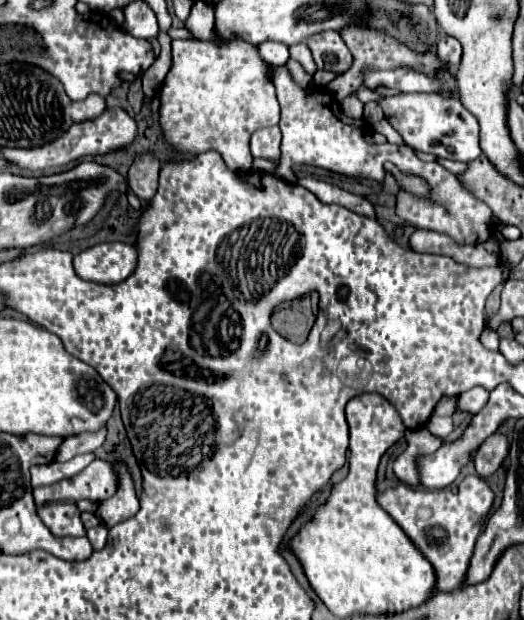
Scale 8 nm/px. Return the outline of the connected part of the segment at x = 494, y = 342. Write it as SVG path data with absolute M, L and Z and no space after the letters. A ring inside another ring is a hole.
M486 317L484 331L482 331L482 343L484 343L488 349L498 349L498 333L488 327L488 317Z

